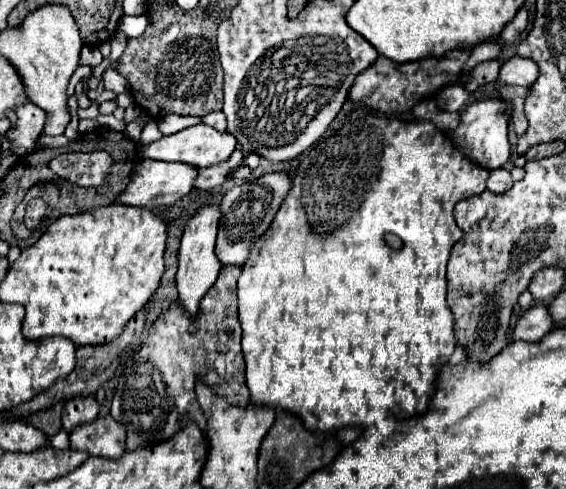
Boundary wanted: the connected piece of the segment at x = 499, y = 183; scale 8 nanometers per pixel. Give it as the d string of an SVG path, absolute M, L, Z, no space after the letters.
M496 169L490 173L490 179L488 179L488 189L492 193L506 193L510 191L514 185L512 177L510 177L510 171L506 169Z

